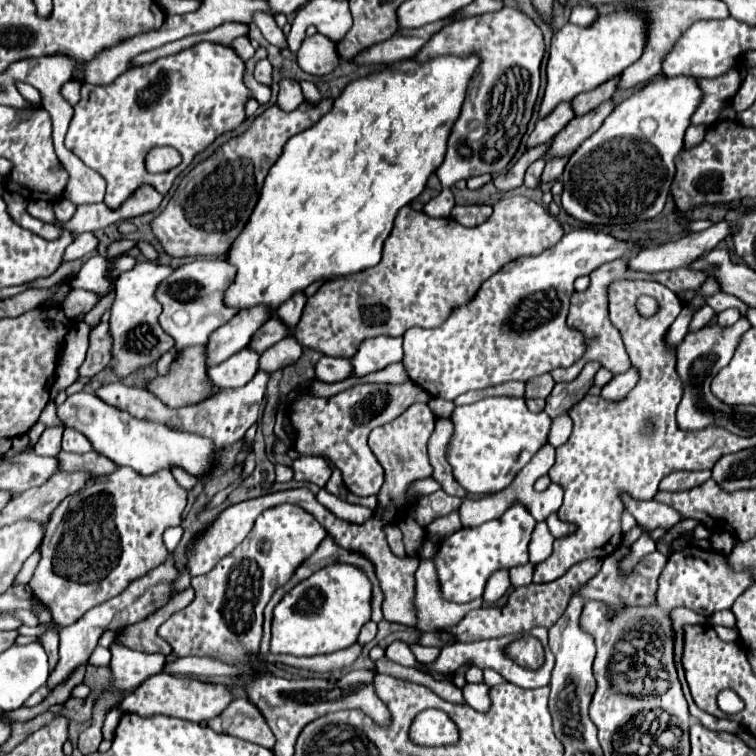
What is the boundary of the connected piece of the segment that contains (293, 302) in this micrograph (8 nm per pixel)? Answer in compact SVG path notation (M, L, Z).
M304 291L294 293L286 303L282 303L282 307L278 307L276 315L294 331L296 323L300 321L300 315L302 315L304 305L306 305L306 295L304 295Z

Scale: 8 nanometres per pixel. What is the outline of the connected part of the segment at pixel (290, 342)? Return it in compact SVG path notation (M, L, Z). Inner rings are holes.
M288 335L286 339L278 341L276 345L272 345L270 349L266 349L262 353L260 369L274 373L278 369L284 369L284 367L296 363L300 355L302 355L302 345L292 335Z

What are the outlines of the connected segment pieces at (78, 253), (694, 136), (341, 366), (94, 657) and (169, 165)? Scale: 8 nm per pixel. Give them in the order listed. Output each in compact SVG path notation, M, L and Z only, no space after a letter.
M91 232L77 235L74 241L66 248L62 263L74 261L93 251L99 245L99 240Z
M692 125L688 127L684 136L684 148L691 149L692 147L698 145L704 140L707 128L705 130L705 125Z
M322 355L320 361L314 365L316 379L324 383L342 381L344 375L348 375L348 371L352 371L352 365L348 365L348 359L332 359L326 355Z
M100 645L92 652L88 663L94 666L108 666L111 660L111 653L108 648L104 648Z
M156 147L146 156L146 170L149 173L168 171L181 162L181 156L174 148Z

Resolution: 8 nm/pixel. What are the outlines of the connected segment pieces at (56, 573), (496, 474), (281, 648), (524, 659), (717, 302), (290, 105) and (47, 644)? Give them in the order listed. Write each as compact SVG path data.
M118 467L112 475L90 479L84 491L66 497L50 515L48 531L40 547L40 561L32 575L32 593L50 605L52 619L60 627L76 623L90 607L116 597L130 581L144 577L150 567L158 567L168 557L162 533L170 525L180 525L184 507L186 491L176 483L170 471L158 471L144 479L136 475L136 471L128 471L128 467Z
M488 397L474 405L456 407L452 413L454 421L454 437L448 451L448 461L454 467L456 481L464 487L468 493L489 494L502 491L508 487L516 473L528 465L528 461L548 443L548 433L552 419L546 413L530 413L524 399L514 397Z
M334 563L290 589L274 607L270 653L296 657L326 655L356 643L364 623L370 621L372 583L364 571L350 563Z
M524 635L516 641L512 641L504 651L516 665L526 667L526 669L538 669L544 663L542 643L532 635Z
M719 291L718 293L709 297L707 299L707 304L711 306L717 314L724 311L724 309L735 307L739 309L741 317L746 317L746 305L744 305L744 303L742 303L742 301L739 299L736 299L736 297L728 295L722 291Z
M282 79L280 81L280 93L278 93L278 99L276 99L276 105L282 109L282 111L294 111L296 107L300 107L300 103L304 101L302 97L302 89L296 81L292 79Z
M46 631L42 637L42 645L46 649L46 655L48 655L48 665L50 665L50 671L54 671L56 663L58 663L58 633L56 631Z

